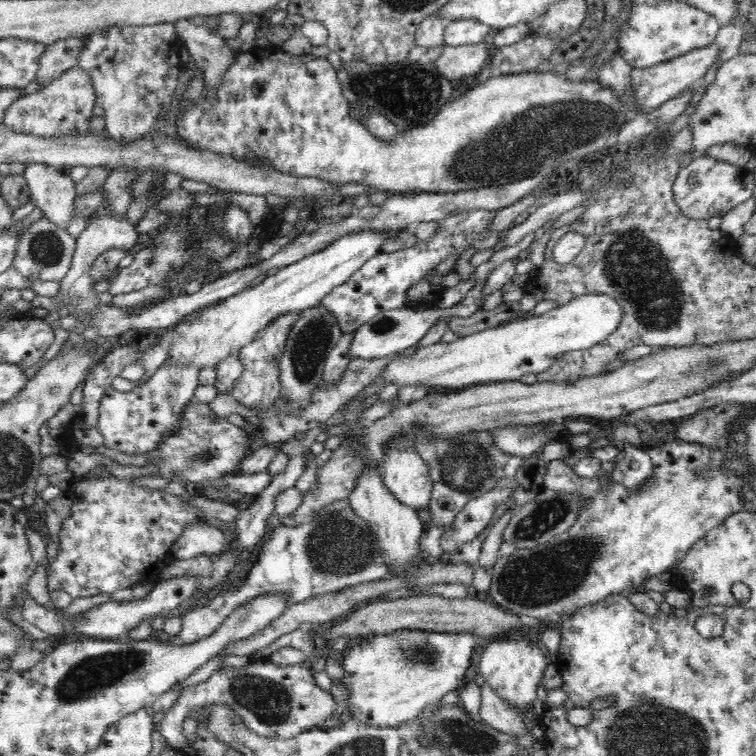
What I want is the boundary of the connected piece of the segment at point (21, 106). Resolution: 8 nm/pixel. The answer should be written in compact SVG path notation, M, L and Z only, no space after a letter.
M72 66L45 89L16 98L6 109L2 125L17 133L54 137L78 132L91 132L88 118L96 104L96 93L90 75L80 66Z

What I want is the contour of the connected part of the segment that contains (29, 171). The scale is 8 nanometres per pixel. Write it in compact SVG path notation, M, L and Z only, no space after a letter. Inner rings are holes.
M27 163L23 174L28 181L31 202L40 208L45 217L66 230L77 216L75 212L76 183L70 175L62 175L57 167L44 163Z

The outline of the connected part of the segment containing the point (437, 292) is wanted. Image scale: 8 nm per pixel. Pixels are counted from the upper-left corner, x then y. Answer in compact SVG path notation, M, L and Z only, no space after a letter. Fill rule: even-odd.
M436 267L430 270L425 278L409 288L405 297L405 308L417 309L420 305L437 307L436 303L445 291L442 277L444 276L439 276Z

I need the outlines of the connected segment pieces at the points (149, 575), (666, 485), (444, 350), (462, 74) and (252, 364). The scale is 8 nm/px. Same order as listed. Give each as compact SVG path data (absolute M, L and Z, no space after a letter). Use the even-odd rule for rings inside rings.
M112 473L103 479L86 479L84 476L78 480L75 478L64 496L72 501L71 512L58 532L57 555L48 562L46 588L49 594L64 591L84 602L104 592L111 594L136 584L158 582L161 572L172 559L171 546L182 534L184 526L193 521L205 520L202 512L182 502L178 495L161 489L151 490L130 485L130 481L118 480Z
M675 439L671 442L660 442L656 447L647 450L647 453L650 455L652 461L651 474L638 488L634 488L634 490L630 490L623 484L610 480L610 478L602 479L598 473L595 473L592 477L581 477L574 471L573 467L567 463L566 459L551 460L547 466L544 487L554 492L580 495L580 497L582 497L582 506L580 506L581 510L578 519L566 532L554 536L550 542L539 544L534 548L516 549L516 552L510 556L500 556L491 569L492 584L488 593L493 597L493 603L507 612L512 612L514 615L523 617L523 619L542 618L541 622L544 622L543 619L546 618L548 614L566 614L566 616L569 616L576 611L577 608L595 604L610 594L620 595L622 590L630 590L646 582L646 580L652 578L652 576L665 576L665 574L673 570L680 561L683 561L692 546L700 541L701 538L708 535L713 528L726 522L730 516L744 511L743 487L746 483L750 482L745 480L745 476L743 476L739 470L733 472L733 470L727 466L738 454L728 451L727 448L720 448L720 450L714 448L714 450L712 450L709 446L704 446L698 442L686 442L680 439Z
M588 294L588 296L576 298L574 302L562 306L562 308L550 310L539 318L530 315L488 330L482 330L482 332L460 337L448 344L438 343L422 347L413 355L394 359L394 362L384 370L381 377L384 377L386 385L390 383L398 383L400 387L422 385L434 388L434 390L462 389L466 386L484 383L520 381L525 375L538 375L550 370L560 354L598 346L599 342L602 342L618 328L622 316L618 302L606 296Z
M490 39L464 46L446 45L435 65L448 80L477 76L480 70L488 65L486 62L494 50L495 47Z
M298 310L279 315L274 321L268 322L248 344L241 348L239 359L243 365L243 372L231 392L240 404L248 408L268 408L280 396L282 383L280 383L280 367L278 367L279 358L286 348L291 328L300 318L302 318L302 312Z

